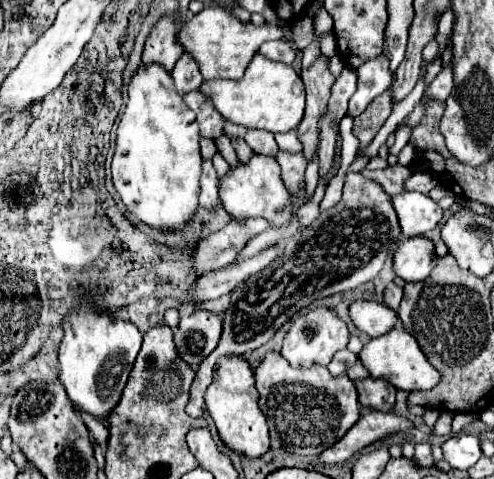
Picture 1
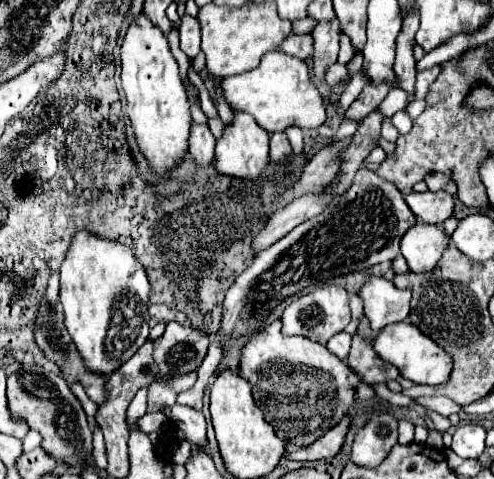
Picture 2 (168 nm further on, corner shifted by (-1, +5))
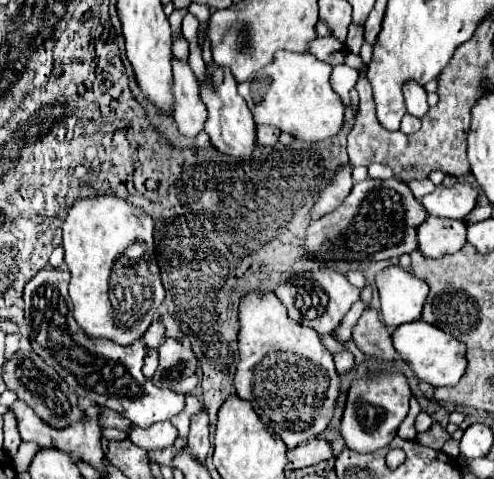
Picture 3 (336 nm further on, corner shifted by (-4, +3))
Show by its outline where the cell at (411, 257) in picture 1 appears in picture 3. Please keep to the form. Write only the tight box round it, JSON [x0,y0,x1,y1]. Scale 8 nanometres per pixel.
[418,216,466,258]

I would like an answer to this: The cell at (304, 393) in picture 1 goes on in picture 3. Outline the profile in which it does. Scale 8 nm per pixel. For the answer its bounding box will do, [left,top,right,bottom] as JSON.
[234,292,338,448]

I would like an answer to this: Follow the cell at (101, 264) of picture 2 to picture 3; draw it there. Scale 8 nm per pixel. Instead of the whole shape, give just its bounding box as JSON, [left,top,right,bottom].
[62,194,164,344]

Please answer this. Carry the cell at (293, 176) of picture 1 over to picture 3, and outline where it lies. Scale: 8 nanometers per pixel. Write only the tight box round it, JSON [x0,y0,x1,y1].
[256,126,280,144]

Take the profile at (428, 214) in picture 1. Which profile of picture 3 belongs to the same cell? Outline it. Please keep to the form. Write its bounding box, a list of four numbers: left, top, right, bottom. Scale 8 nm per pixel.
[420,182,478,218]

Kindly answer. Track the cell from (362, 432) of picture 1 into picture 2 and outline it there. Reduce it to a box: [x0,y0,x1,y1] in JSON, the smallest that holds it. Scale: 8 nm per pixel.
[289,416,351,460]

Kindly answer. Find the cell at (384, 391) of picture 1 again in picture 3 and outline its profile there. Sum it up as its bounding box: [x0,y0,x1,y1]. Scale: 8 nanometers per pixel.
[352,308,398,362]

